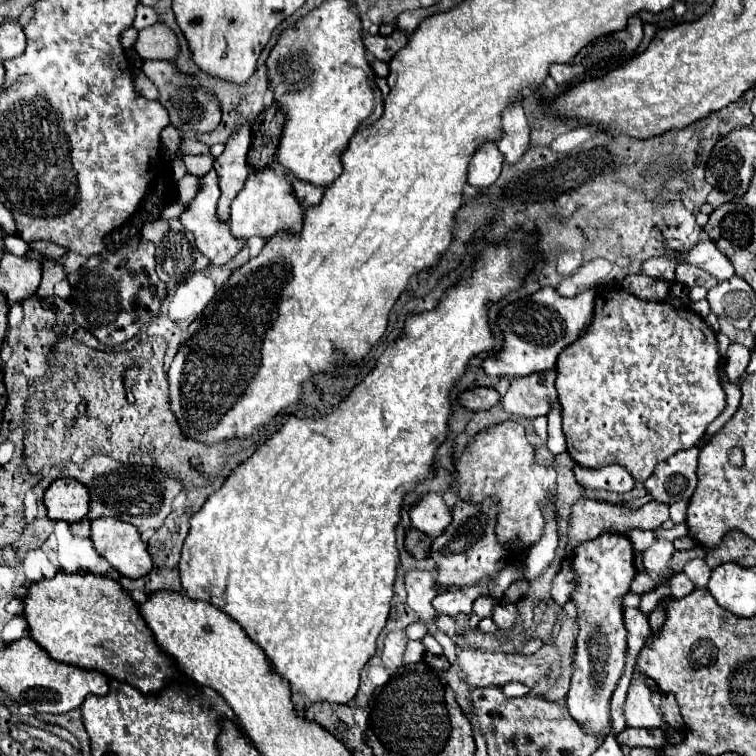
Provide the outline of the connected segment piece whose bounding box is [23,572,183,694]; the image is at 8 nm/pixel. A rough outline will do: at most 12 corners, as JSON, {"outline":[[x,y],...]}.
{"outline":[[99,574],[23,596],[57,662],[143,694],[181,680],[137,604]]}

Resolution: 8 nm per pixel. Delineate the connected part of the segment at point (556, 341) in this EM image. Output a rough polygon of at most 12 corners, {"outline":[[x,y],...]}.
{"outline":[[541,288],[507,304],[489,376],[529,376],[593,318],[595,290]]}

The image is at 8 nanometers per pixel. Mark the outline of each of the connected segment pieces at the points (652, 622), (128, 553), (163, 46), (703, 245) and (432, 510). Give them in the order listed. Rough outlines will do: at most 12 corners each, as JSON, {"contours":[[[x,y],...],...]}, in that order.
{"contours":[[[663,600],[649,616],[651,634],[659,632],[665,624]],[[91,522],[95,550],[125,578],[153,562],[135,526]],[[161,22],[139,30],[141,60],[171,60],[177,36]],[[709,240],[695,244],[685,260],[719,282],[735,276],[731,260]],[[427,492],[409,508],[413,528],[431,538],[451,522],[443,496]]]}

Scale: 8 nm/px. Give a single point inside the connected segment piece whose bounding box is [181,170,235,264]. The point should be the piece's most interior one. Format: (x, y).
(213, 240)

